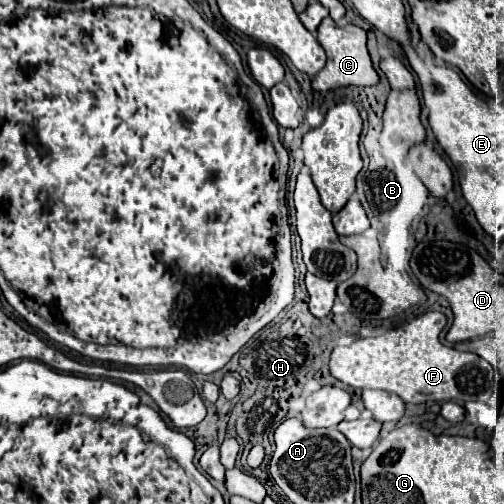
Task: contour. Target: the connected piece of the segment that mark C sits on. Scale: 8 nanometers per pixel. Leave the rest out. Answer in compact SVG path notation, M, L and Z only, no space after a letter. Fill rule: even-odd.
M324 18L318 26L318 42L328 54L326 66L312 78L314 90L332 90L340 86L374 86L378 84L378 74L372 68L370 54L366 50L366 32L360 26L348 24L338 26L332 18Z

